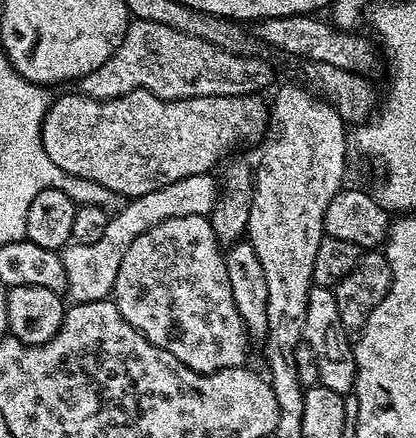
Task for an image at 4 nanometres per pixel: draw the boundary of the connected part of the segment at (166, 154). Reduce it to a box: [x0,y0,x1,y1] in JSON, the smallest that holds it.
[42,89,270,199]

